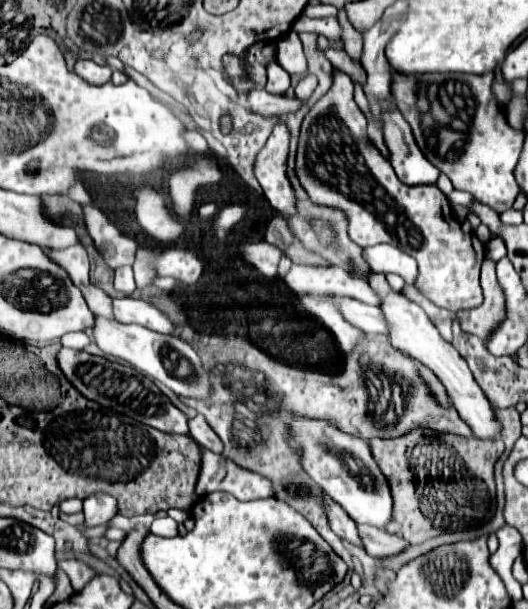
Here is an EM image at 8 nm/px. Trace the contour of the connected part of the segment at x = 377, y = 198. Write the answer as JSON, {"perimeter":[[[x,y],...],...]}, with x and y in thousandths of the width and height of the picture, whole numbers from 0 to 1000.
{"perimeter":[[[629,115],[629,141],[614,161],[606,161],[591,181],[580,187],[568,217],[568,236],[561,250],[561,282],[587,319],[591,332],[614,338],[640,338],[659,355],[659,384],[663,391],[693,404],[712,401],[742,401],[773,414],[792,430],[792,453],[784,470],[826,502],[845,506],[852,512],[902,506],[913,499],[913,473],[909,473],[909,433],[917,427],[917,401],[898,384],[883,384],[871,374],[871,365],[852,345],[848,325],[826,302],[803,305],[769,305],[746,286],[739,266],[712,246],[693,220],[693,190],[670,167],[670,135],[659,122],[644,115]]]}

